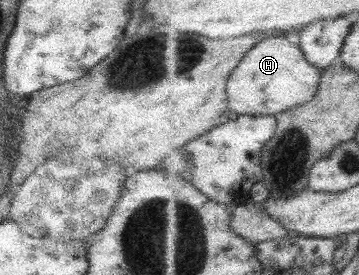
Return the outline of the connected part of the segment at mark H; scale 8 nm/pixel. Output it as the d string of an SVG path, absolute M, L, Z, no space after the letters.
M285 38L263 40L261 44L257 44L243 57L243 62L239 64L237 72L233 72L233 76L229 78L228 108L231 108L238 115L276 116L277 113L288 111L299 105L305 105L313 100L322 85L323 72L325 72L325 69L319 68L307 60L298 42L292 43Z

